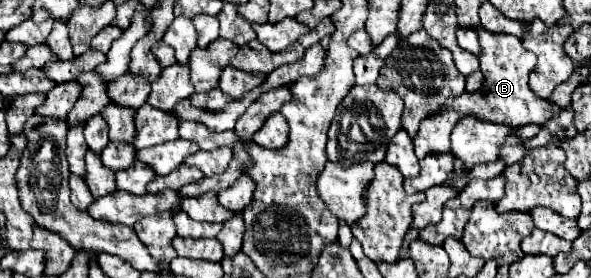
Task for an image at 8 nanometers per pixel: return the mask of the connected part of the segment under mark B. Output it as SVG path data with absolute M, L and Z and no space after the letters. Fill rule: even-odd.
M482 29L478 33L482 55L478 60L484 81L481 88L474 93L464 93L460 97L452 97L446 105L420 123L420 131L414 137L414 151L418 159L424 159L428 153L446 153L450 149L450 133L458 125L462 117L474 115L480 121L500 123L510 127L522 127L528 123L546 123L554 115L560 113L560 107L548 99L540 99L528 87L528 71L536 67L536 55L522 47L522 41L514 35L494 35ZM488 61L488 63L486 63Z

